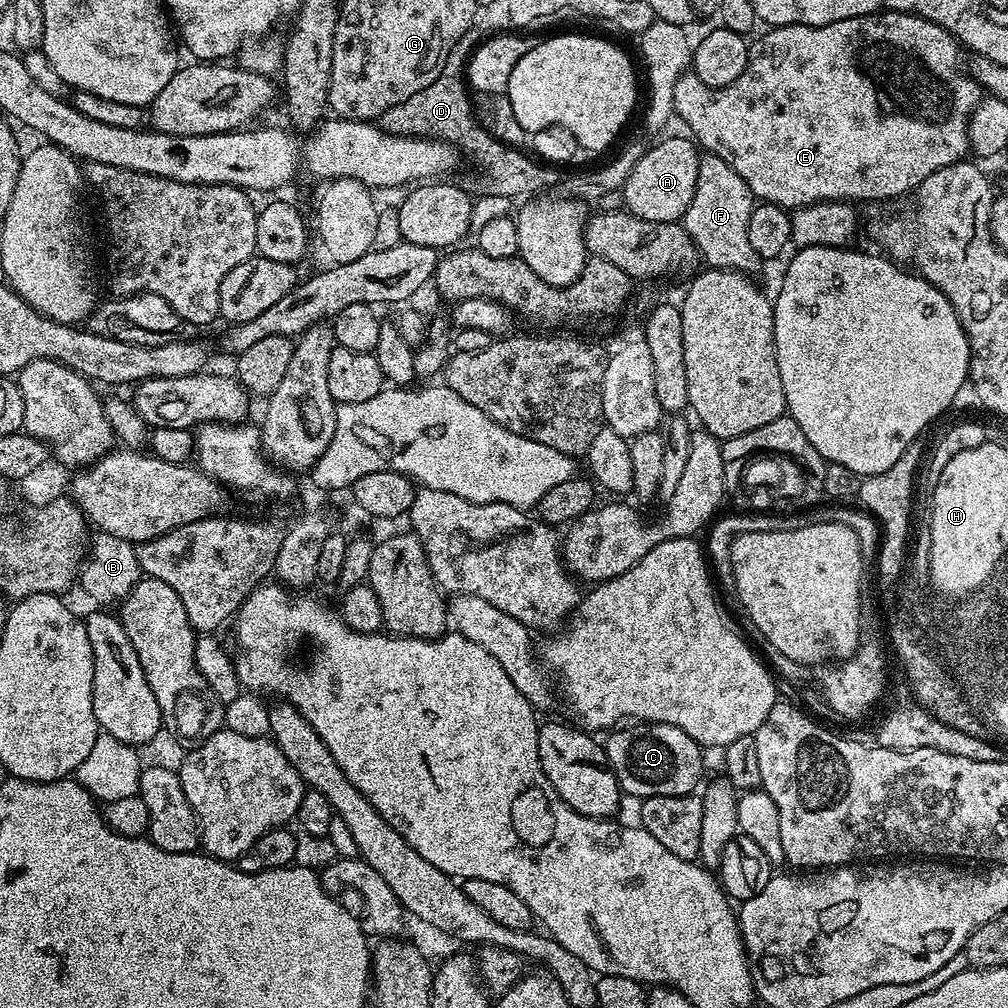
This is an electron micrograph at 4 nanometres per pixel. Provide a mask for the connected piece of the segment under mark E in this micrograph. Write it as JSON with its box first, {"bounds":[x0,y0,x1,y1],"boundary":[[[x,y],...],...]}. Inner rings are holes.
{"bounds":[673,10,982,210],"boundary":[[[884,10],[884,11],[881,11],[881,12],[880,12],[880,13],[879,13],[879,14],[873,14],[873,15],[871,15],[871,16],[855,16],[855,17],[854,17],[854,18],[846,18],[846,19],[845,19],[845,20],[843,20],[843,21],[842,21],[842,22],[830,22],[830,23],[829,23],[829,24],[827,24],[827,25],[826,25],[826,26],[802,26],[802,25],[801,25],[801,24],[781,24],[781,25],[779,25],[779,26],[772,26],[772,27],[769,27],[769,28],[768,28],[768,29],[767,29],[767,30],[764,30],[764,31],[768,31],[768,32],[764,32],[764,33],[762,33],[762,32],[763,32],[763,31],[761,31],[761,32],[760,32],[760,33],[759,33],[759,35],[757,35],[757,36],[756,36],[756,37],[755,37],[755,39],[753,39],[753,40],[752,40],[752,41],[751,41],[751,43],[749,43],[749,45],[748,45],[748,68],[747,68],[747,69],[746,69],[746,70],[742,70],[742,74],[741,74],[741,75],[740,75],[740,77],[739,77],[739,78],[738,78],[738,79],[736,79],[736,80],[735,80],[735,81],[734,81],[734,82],[730,82],[730,86],[726,86],[726,87],[725,87],[725,88],[711,88],[711,87],[710,87],[710,86],[706,86],[706,82],[702,82],[702,78],[698,78],[698,77],[697,77],[697,76],[696,76],[696,74],[695,74],[695,72],[693,72],[693,71],[691,71],[691,70],[688,70],[688,71],[686,71],[686,72],[685,72],[685,73],[684,73],[684,75],[683,75],[683,76],[681,76],[681,77],[680,77],[680,78],[678,78],[678,82],[677,82],[677,85],[676,85],[676,86],[674,86],[674,100],[673,100],[673,110],[674,110],[674,113],[675,113],[675,115],[676,115],[676,116],[677,116],[677,117],[678,117],[678,120],[679,120],[679,116],[680,116],[680,120],[681,120],[681,122],[682,122],[682,123],[684,123],[684,124],[685,124],[685,126],[686,126],[686,127],[688,127],[688,128],[689,128],[689,130],[688,130],[688,129],[687,129],[687,131],[688,131],[688,132],[689,132],[689,133],[690,133],[690,136],[691,136],[691,139],[692,139],[692,140],[693,140],[693,141],[695,141],[695,143],[696,143],[696,144],[697,144],[697,145],[699,145],[699,147],[700,147],[700,148],[701,148],[701,149],[703,149],[703,151],[704,151],[704,152],[705,152],[705,153],[708,153],[708,154],[711,154],[711,155],[714,155],[714,156],[717,156],[717,157],[718,157],[718,158],[722,158],[722,162],[726,162],[726,163],[728,163],[728,164],[729,164],[729,166],[730,166],[730,167],[731,167],[731,168],[733,168],[733,169],[734,169],[734,170],[735,170],[735,172],[736,172],[736,173],[737,173],[737,174],[738,174],[738,178],[742,178],[742,179],[743,179],[743,180],[744,180],[744,181],[745,181],[745,182],[746,182],[746,186],[750,186],[750,190],[751,190],[751,191],[752,191],[752,194],[753,194],[753,197],[755,197],[755,199],[756,199],[756,200],[757,200],[757,201],[760,201],[760,202],[763,202],[763,203],[766,203],[766,204],[776,204],[776,205],[778,205],[778,207],[779,207],[779,208],[786,208],[786,209],[789,209],[789,210],[795,210],[795,209],[798,209],[798,208],[804,208],[804,207],[805,207],[805,206],[807,206],[807,205],[808,205],[808,204],[823,204],[823,203],[825,203],[825,202],[857,202],[857,201],[856,201],[856,200],[892,200],[892,199],[894,199],[894,198],[895,198],[895,196],[904,196],[904,195],[906,195],[906,196],[905,196],[905,197],[907,197],[907,196],[908,196],[908,195],[909,195],[909,194],[912,194],[912,193],[915,193],[915,190],[916,190],[916,187],[917,187],[917,186],[919,186],[919,185],[920,185],[920,183],[921,183],[921,182],[922,182],[922,181],[924,181],[924,180],[925,180],[925,179],[926,179],[926,178],[930,178],[930,174],[934,174],[934,170],[942,170],[942,166],[950,166],[950,165],[951,165],[951,164],[952,164],[952,163],[954,163],[954,162],[955,162],[955,161],[956,161],[956,160],[963,160],[963,159],[965,159],[965,157],[967,157],[967,156],[968,156],[968,155],[969,155],[969,152],[970,152],[970,145],[969,145],[969,142],[968,142],[968,119],[970,119],[970,117],[971,117],[971,116],[972,116],[972,112],[973,112],[973,110],[974,110],[974,109],[976,109],[976,108],[977,108],[977,106],[979,106],[979,105],[980,105],[980,102],[981,102],[981,99],[982,99],[982,89],[981,89],[981,87],[980,87],[980,85],[979,85],[979,84],[977,84],[977,83],[976,83],[976,81],[975,81],[975,80],[973,80],[973,79],[972,79],[972,77],[971,77],[971,76],[969,76],[969,75],[968,75],[968,73],[967,73],[967,71],[965,71],[965,69],[964,69],[964,68],[963,68],[963,67],[962,67],[962,60],[961,60],[961,64],[960,64],[960,52],[961,52],[961,53],[962,53],[962,48],[961,48],[961,45],[960,45],[960,44],[959,44],[959,43],[958,43],[958,41],[957,41],[957,39],[956,39],[956,37],[955,37],[955,36],[952,36],[952,35],[951,35],[951,34],[950,34],[950,33],[948,33],[948,32],[947,32],[947,31],[946,31],[946,30],[945,30],[945,28],[943,28],[943,27],[942,27],[942,26],[938,26],[938,25],[937,25],[937,24],[935,24],[935,23],[934,23],[934,22],[930,22],[930,21],[929,21],[929,20],[927,20],[927,19],[926,19],[926,18],[922,18],[922,17],[921,17],[921,16],[915,16],[915,14],[914,14],[914,13],[912,13],[912,12],[889,12],[889,11],[887,11],[887,10]]]}

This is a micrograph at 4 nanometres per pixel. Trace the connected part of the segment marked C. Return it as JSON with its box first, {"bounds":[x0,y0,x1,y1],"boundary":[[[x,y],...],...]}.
{"bounds":[606,722,704,798],"boundary":[[[636,722],[631,726],[617,727],[609,736],[612,737],[606,740],[607,767],[616,775],[621,793],[628,795],[629,792],[635,798],[686,796],[701,787],[700,771],[704,768],[704,760],[700,757],[702,748],[694,738],[690,738],[690,734],[669,724]]]}

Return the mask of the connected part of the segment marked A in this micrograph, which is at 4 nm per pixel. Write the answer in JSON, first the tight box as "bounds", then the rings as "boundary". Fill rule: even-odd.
{"bounds":[623,135,701,224],"boundary":[[[687,135],[684,136],[668,136],[661,144],[649,147],[644,157],[634,166],[634,170],[630,170],[623,186],[627,211],[633,212],[638,218],[646,218],[646,222],[675,224],[683,221],[686,210],[694,198],[694,190],[698,186],[698,166],[701,157],[697,145]]]}

